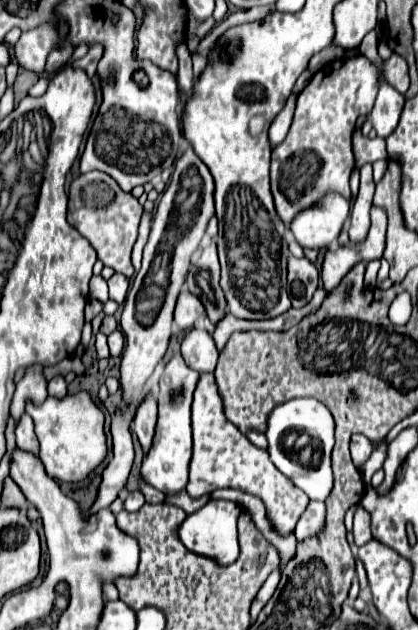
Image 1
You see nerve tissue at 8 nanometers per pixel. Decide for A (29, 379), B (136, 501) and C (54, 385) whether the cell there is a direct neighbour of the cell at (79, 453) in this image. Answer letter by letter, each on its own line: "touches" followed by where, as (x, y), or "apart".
A: touches (34, 402)
B: apart
C: touches (57, 397)

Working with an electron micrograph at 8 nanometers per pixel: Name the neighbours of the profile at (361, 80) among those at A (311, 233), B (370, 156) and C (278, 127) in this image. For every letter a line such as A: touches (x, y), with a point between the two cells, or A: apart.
A: touches (319, 202)
B: touches (352, 148)
C: touches (290, 124)

